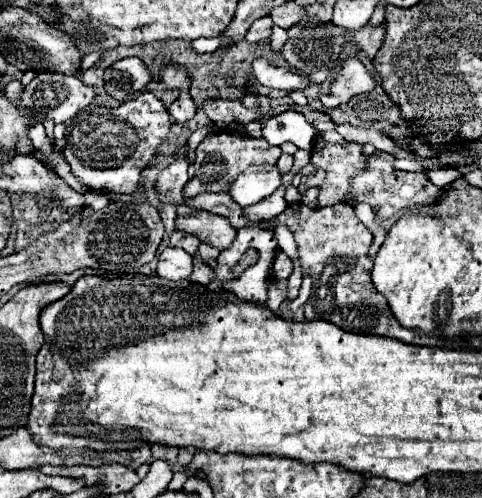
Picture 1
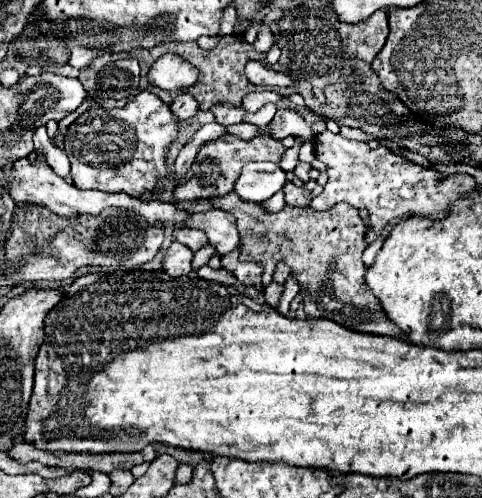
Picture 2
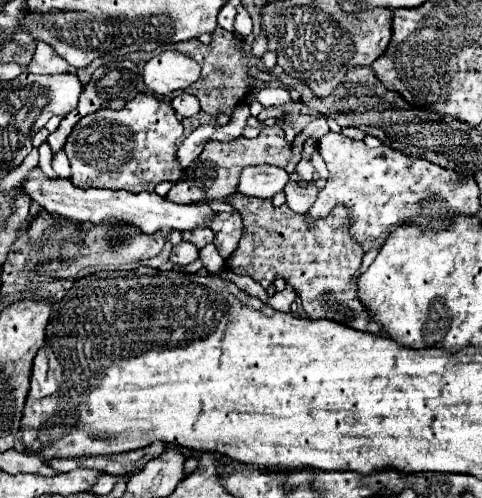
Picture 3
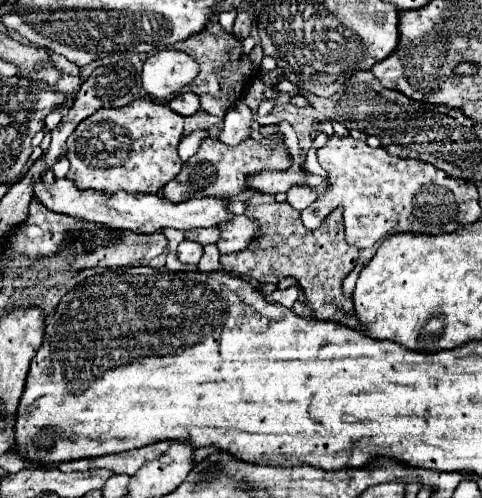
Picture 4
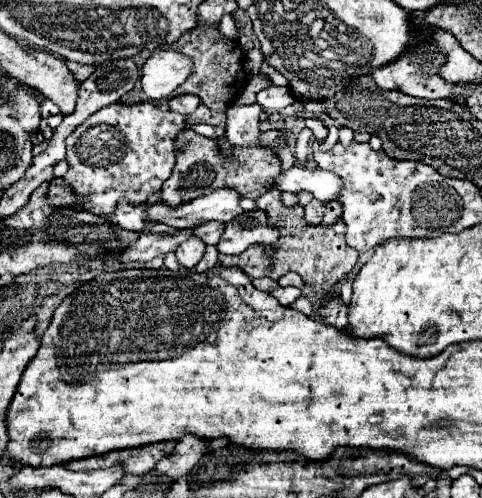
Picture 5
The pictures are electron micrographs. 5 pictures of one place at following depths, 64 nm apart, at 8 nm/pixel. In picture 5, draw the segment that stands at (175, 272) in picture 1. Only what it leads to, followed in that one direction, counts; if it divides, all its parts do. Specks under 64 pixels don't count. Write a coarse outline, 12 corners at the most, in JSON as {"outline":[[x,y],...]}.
{"outline":[[190,236],[176,250],[182,268],[192,270],[204,256],[206,244]]}

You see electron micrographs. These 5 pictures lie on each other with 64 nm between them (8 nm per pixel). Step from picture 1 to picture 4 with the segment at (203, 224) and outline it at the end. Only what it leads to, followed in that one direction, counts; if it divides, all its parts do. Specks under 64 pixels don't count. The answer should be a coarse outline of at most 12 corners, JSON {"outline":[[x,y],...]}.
{"outline":[[248,216],[220,224],[220,254],[242,252],[260,236]]}

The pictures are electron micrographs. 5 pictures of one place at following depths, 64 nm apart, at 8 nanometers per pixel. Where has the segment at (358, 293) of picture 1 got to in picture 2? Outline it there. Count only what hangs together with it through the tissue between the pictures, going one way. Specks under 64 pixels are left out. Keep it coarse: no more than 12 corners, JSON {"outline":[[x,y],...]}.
{"outline":[[236,192],[240,260],[278,258],[304,312],[366,334],[402,336],[364,286],[356,208],[268,212]]}

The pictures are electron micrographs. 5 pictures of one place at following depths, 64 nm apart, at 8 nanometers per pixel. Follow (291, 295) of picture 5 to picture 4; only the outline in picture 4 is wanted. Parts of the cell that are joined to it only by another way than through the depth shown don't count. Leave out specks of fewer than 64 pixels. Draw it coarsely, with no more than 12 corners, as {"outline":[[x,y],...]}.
{"outline":[[290,286],[286,290],[274,290],[266,300],[292,308],[298,300],[300,288]]}

